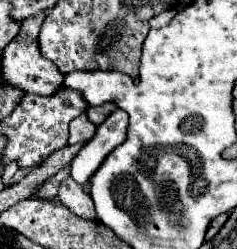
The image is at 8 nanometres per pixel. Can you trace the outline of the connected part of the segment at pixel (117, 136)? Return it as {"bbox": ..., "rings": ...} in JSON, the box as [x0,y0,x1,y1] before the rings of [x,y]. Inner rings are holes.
{"bbox":[71,110,127,186],"rings":[[[115,110],[101,126],[97,126],[95,136],[79,150],[79,154],[71,162],[71,178],[87,186],[93,174],[99,170],[103,160],[125,142],[127,132],[127,112]]]}

